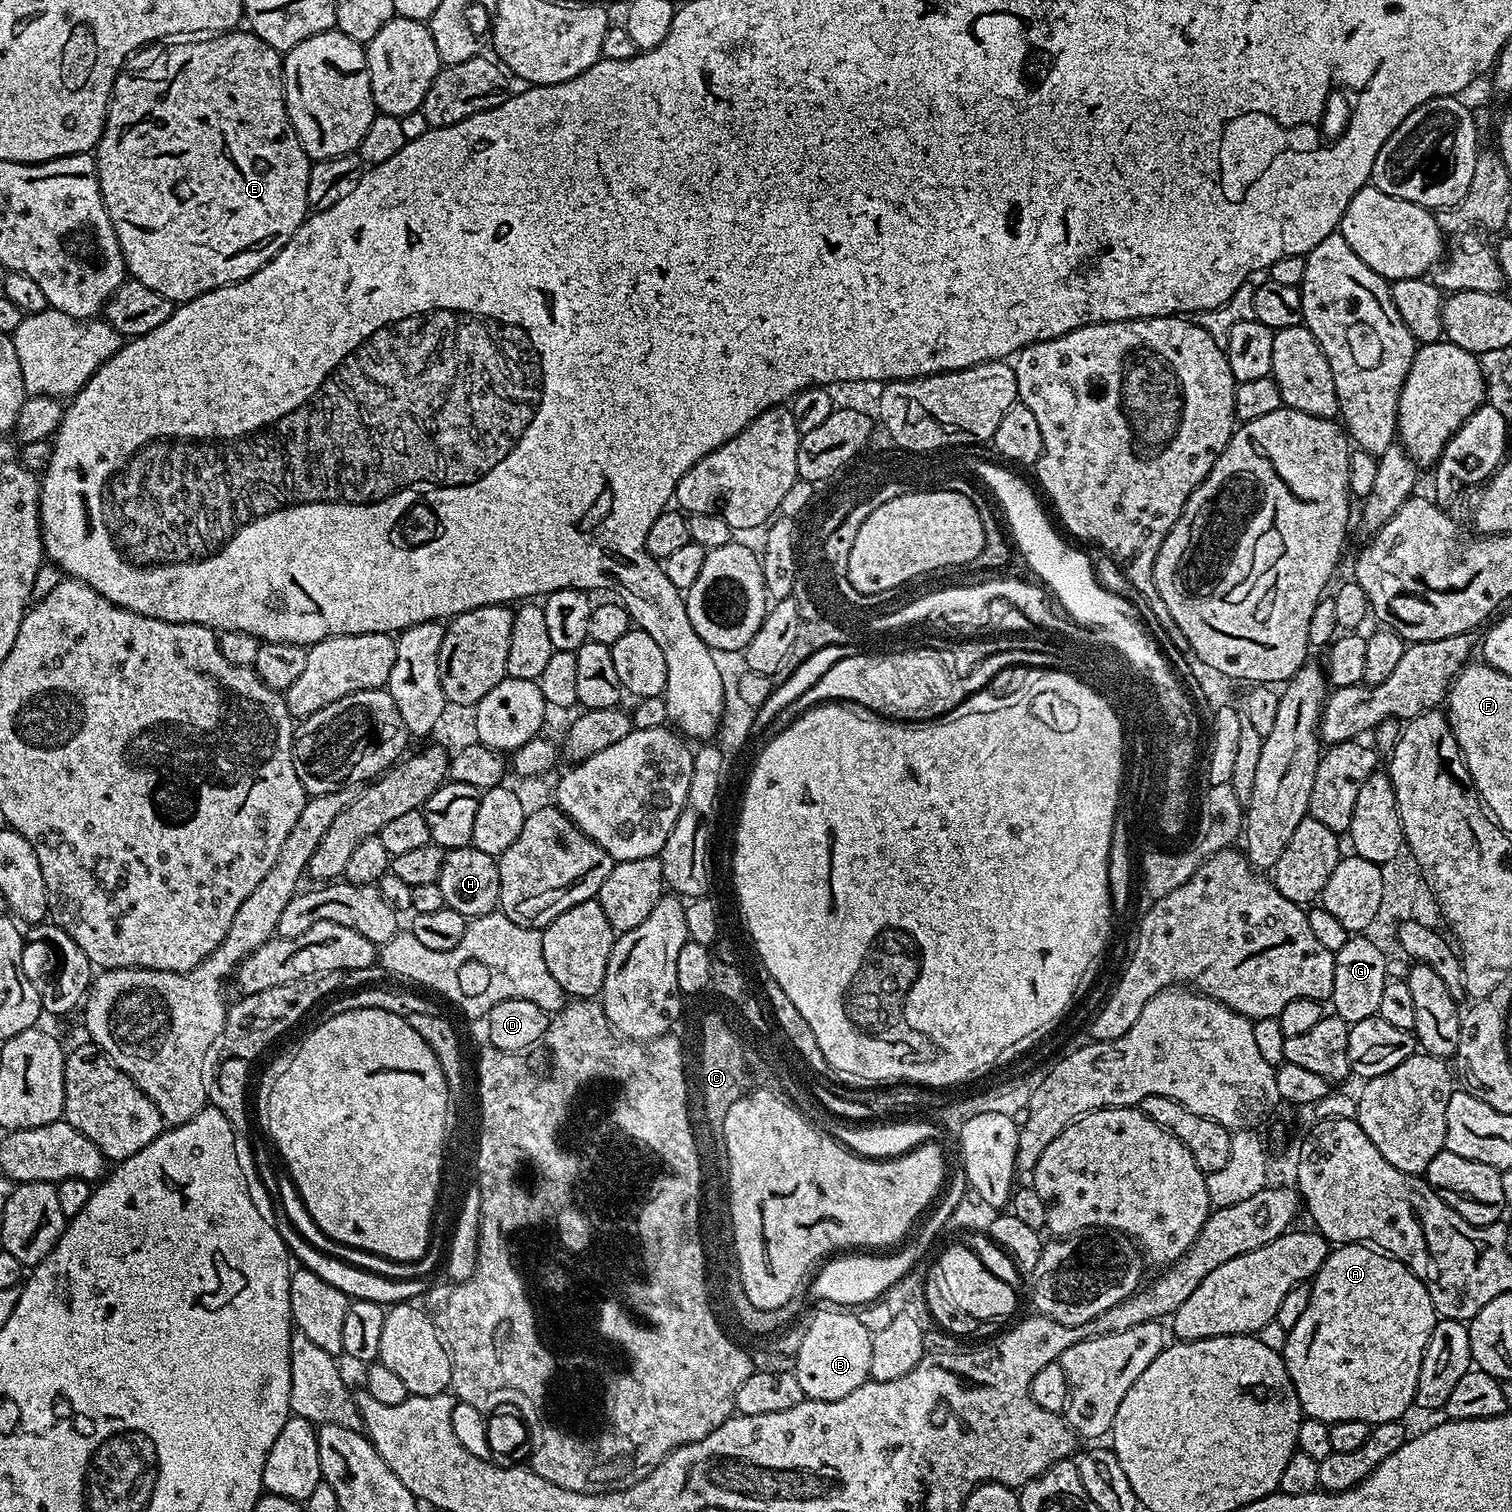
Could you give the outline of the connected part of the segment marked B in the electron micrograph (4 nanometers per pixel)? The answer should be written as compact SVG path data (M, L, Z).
M852 1310L820 1312L808 1324L800 1345L794 1348L796 1377L805 1397L810 1400L846 1398L850 1390L858 1390L869 1379L872 1333L858 1322Z

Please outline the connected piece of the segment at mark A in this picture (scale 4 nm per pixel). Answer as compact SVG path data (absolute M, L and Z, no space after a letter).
M1342 1244L1333 1247L1327 1258L1322 1262L1320 1269L1310 1281L1312 1293L1310 1294L1310 1306L1306 1306L1302 1318L1294 1322L1294 1326L1288 1329L1288 1340L1284 1344L1282 1353L1284 1364L1288 1367L1290 1378L1294 1382L1294 1390L1298 1394L1301 1413L1307 1419L1320 1420L1329 1426L1343 1420L1357 1420L1366 1422L1370 1426L1385 1424L1391 1420L1403 1421L1408 1407L1413 1407L1418 1386L1418 1374L1422 1370L1422 1358L1426 1354L1426 1346L1430 1342L1430 1334L1437 1322L1434 1302L1430 1302L1430 1294L1426 1286L1420 1281L1411 1268L1407 1268L1401 1260L1396 1260L1386 1252L1379 1251L1366 1244Z

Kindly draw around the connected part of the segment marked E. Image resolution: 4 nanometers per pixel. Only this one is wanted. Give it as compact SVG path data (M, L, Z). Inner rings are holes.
M251 30L240 31L221 32L207 38L188 38L183 42L157 42L129 56L116 76L104 129L94 149L100 193L110 214L114 234L118 234L118 246L124 255L127 275L142 282L142 286L150 286L150 290L158 290L158 294L173 302L193 300L215 288L250 278L250 274L270 262L278 250L290 242L298 226L309 215L306 186L310 161L306 150L302 150L302 142L298 142L298 134L286 110L281 53L275 52Z

